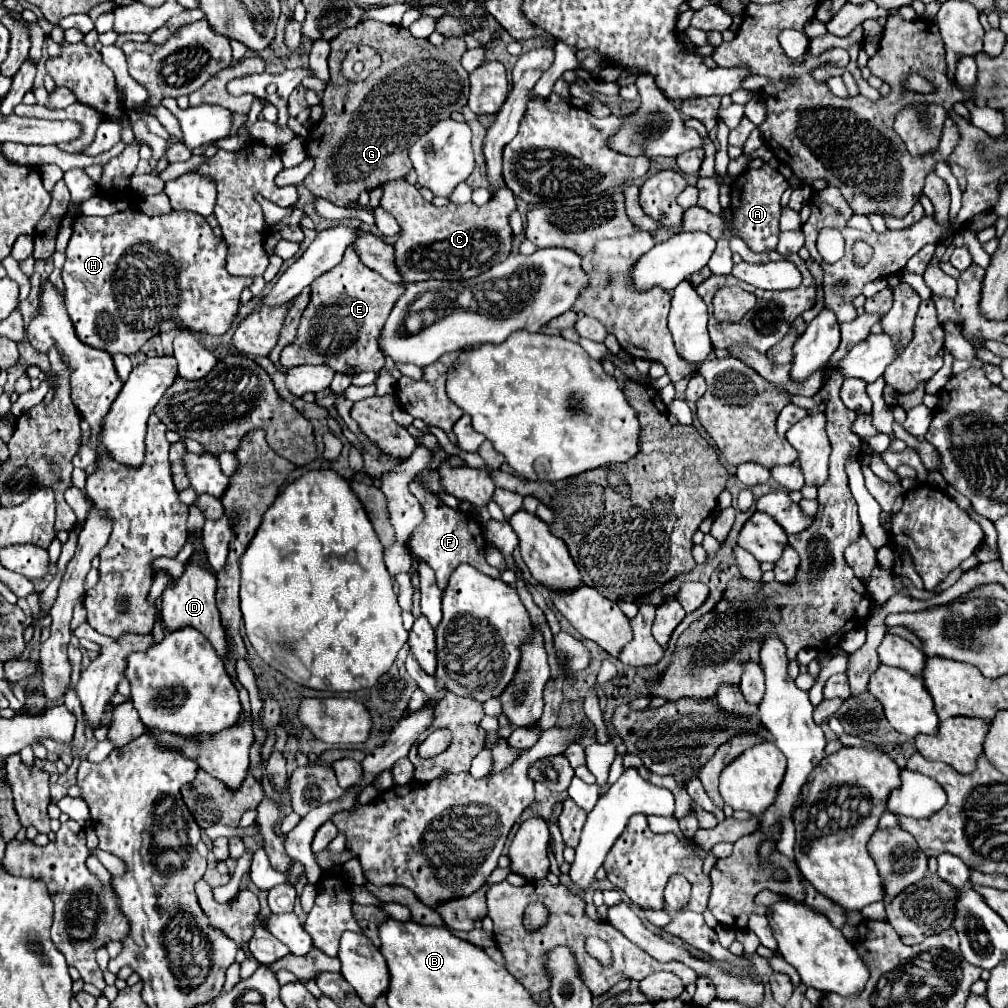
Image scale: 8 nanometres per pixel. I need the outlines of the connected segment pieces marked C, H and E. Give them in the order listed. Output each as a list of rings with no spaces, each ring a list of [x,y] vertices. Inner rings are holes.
[[[399,178],[399,180],[387,182],[383,186],[381,208],[391,212],[393,218],[397,220],[397,224],[401,226],[401,234],[395,242],[395,260],[397,260],[399,272],[405,278],[405,282],[421,282],[421,280],[431,280],[431,278],[435,278],[435,280],[473,278],[475,274],[487,272],[493,264],[503,262],[511,254],[513,234],[511,234],[511,226],[509,226],[509,214],[517,208],[517,204],[515,204],[515,196],[509,188],[499,188],[495,192],[495,196],[483,206],[475,206],[473,202],[467,202],[467,204],[449,202],[449,204],[437,208],[431,202],[423,200],[417,186],[411,186]]]
[[[133,204],[129,210],[107,218],[77,216],[65,256],[65,308],[75,324],[77,338],[109,354],[133,356],[149,338],[177,330],[177,326],[187,326],[191,332],[221,336],[231,328],[239,312],[243,288],[253,284],[251,278],[227,274],[227,246],[223,238],[217,238],[205,218],[193,212],[171,212],[149,218]]]
[[[349,248],[335,268],[311,284],[311,300],[303,312],[297,340],[283,348],[279,358],[281,366],[325,364],[349,376],[365,370],[379,372],[385,364],[385,356],[379,350],[377,338],[387,314],[391,314],[391,306],[395,306],[403,292],[405,286],[391,284],[381,274],[369,270],[359,254]]]

